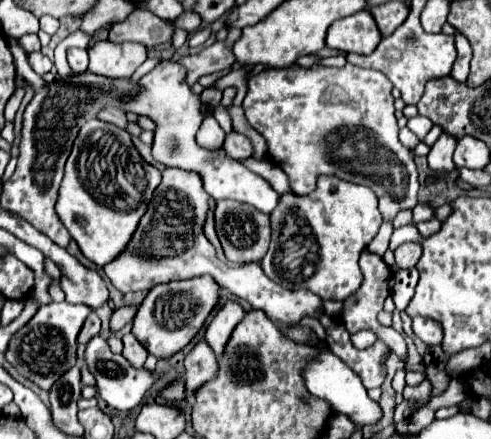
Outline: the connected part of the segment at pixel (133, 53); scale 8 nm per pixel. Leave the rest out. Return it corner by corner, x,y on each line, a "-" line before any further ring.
101,40
89,48
89,72
109,78
129,78
147,60
147,48
137,42
113,44

